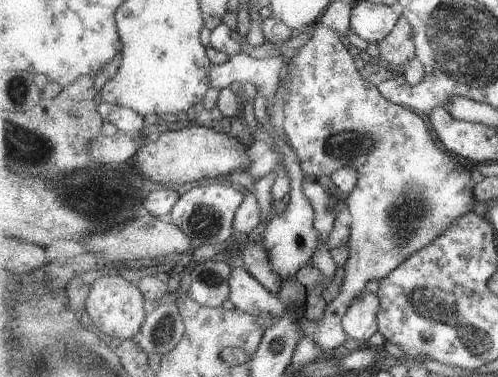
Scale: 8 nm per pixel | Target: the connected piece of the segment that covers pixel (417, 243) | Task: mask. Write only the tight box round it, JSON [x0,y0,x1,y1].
[280,22,477,353]

